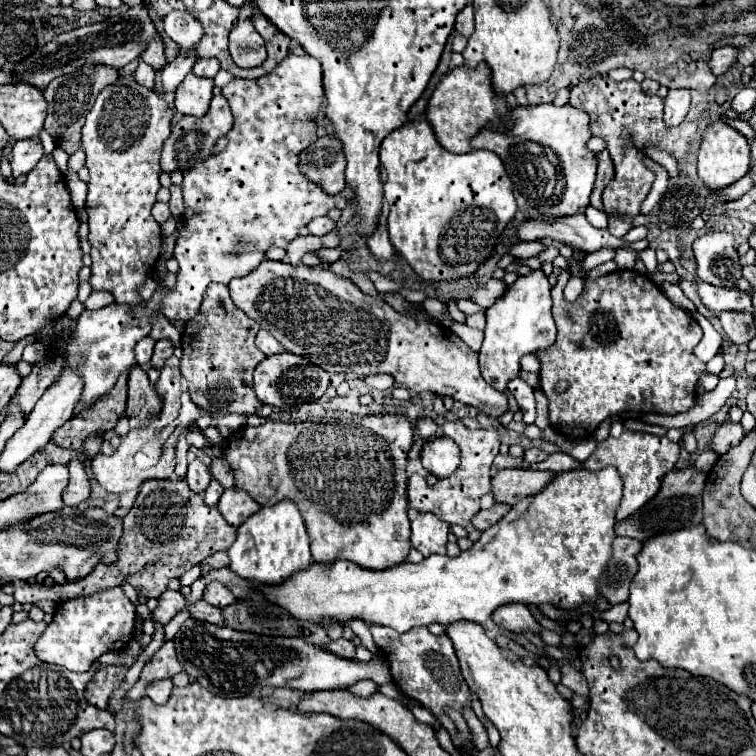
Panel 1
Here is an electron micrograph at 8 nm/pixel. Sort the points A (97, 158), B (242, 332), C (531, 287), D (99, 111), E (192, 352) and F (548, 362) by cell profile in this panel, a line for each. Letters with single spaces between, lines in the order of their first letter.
A D
B E
C
F

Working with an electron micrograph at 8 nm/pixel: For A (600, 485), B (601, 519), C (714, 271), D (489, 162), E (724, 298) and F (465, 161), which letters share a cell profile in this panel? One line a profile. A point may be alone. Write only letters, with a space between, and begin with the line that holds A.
A B
C
D F
E

